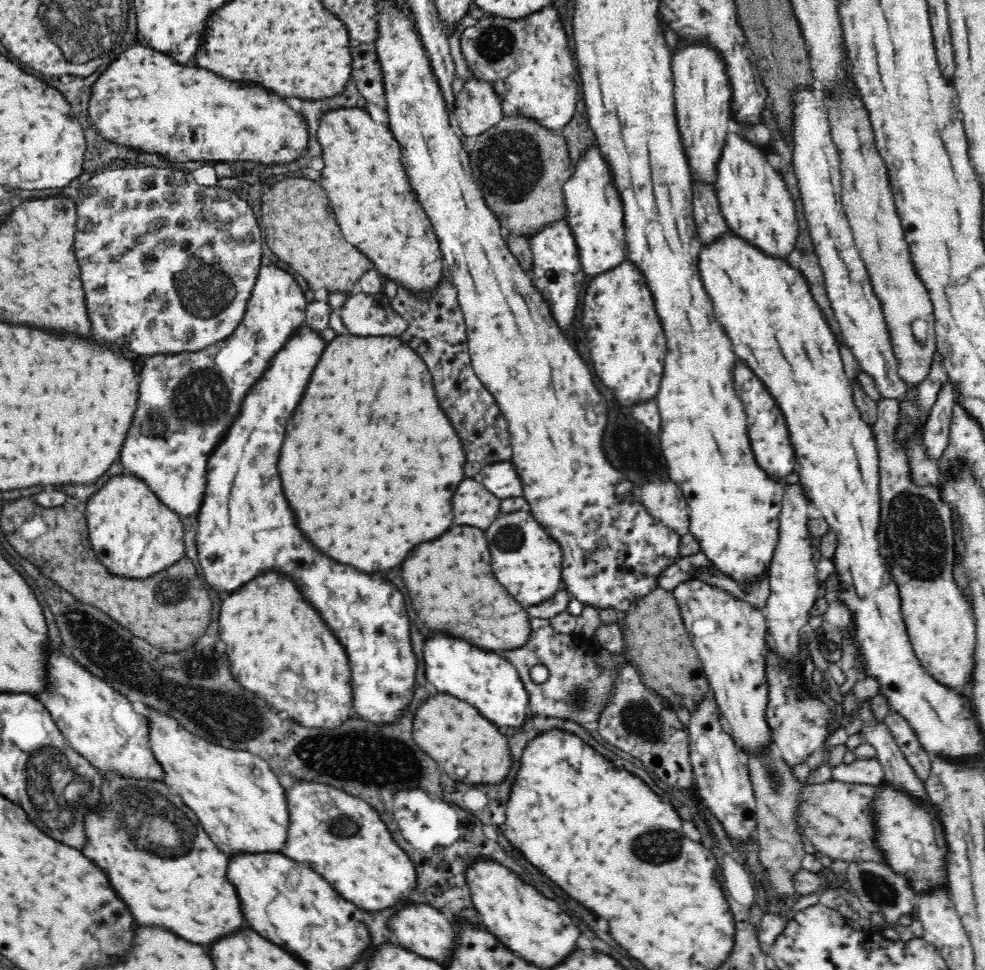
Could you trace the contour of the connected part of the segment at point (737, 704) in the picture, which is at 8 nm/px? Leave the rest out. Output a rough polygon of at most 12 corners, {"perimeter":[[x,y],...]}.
{"perimeter":[[700,580],[673,589],[732,738],[764,758],[759,610]]}

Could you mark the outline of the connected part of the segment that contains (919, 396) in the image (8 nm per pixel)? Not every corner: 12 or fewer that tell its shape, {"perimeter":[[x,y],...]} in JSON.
{"perimeter":[[938,348],[926,376],[899,401],[894,442],[905,451],[922,436],[950,375]]}

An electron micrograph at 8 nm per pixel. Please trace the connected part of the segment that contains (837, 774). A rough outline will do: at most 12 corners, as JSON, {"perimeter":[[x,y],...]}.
{"perimeter":[[874,760],[842,762],[831,768],[832,779],[876,786],[884,770]]}

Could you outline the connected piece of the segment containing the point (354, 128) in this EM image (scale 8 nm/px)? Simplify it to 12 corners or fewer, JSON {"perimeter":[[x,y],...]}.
{"perimeter":[[322,114],[320,182],[346,240],[416,293],[438,237],[388,124]]}

